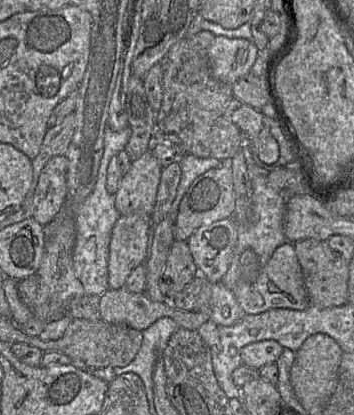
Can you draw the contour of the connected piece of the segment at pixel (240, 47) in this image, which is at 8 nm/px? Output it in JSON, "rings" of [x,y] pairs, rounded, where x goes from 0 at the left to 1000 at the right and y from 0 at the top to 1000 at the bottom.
{"rings":[[[607,87],[588,118],[596,178],[650,205],[706,173],[729,135],[723,108],[686,92]]]}

